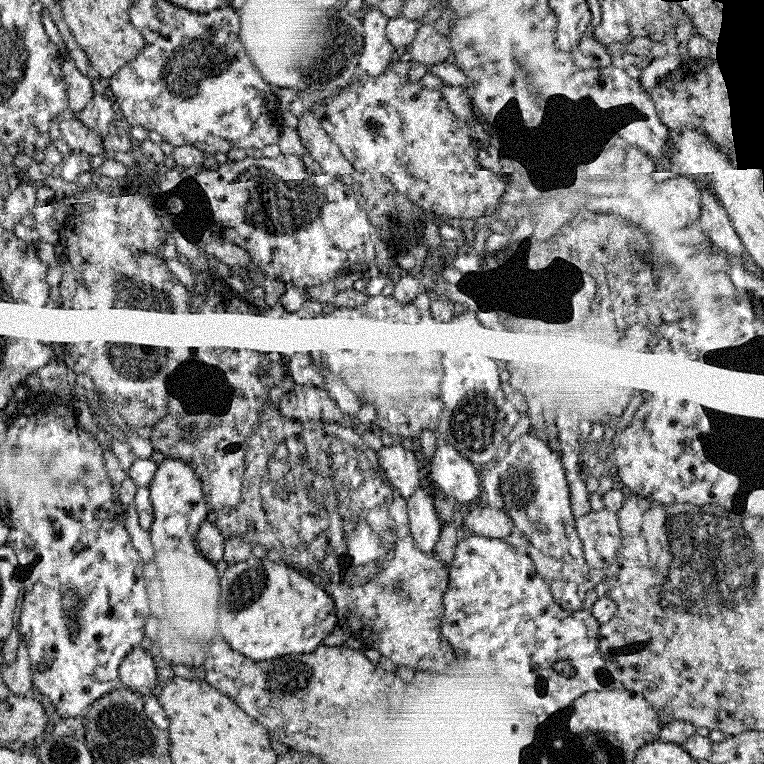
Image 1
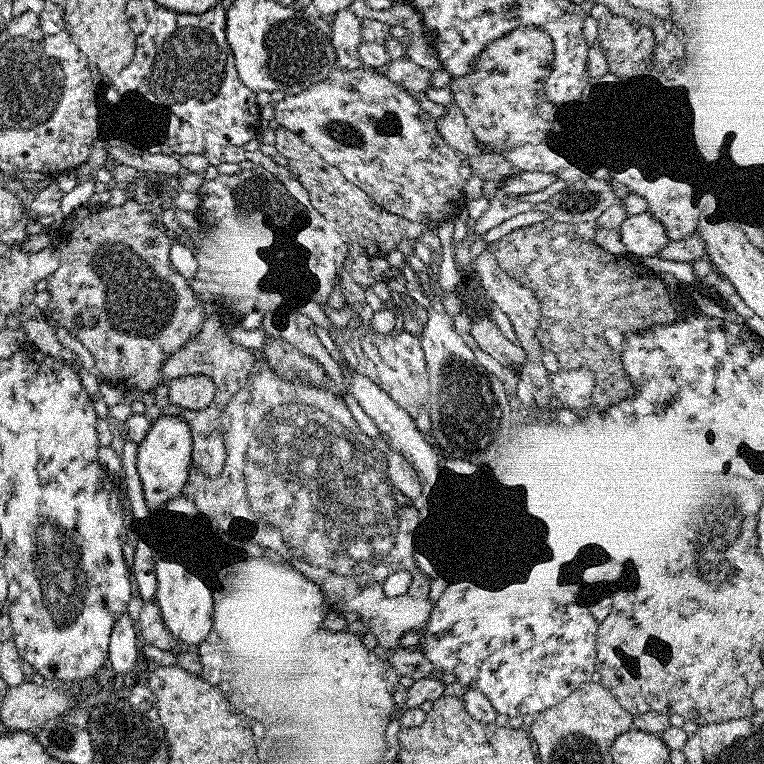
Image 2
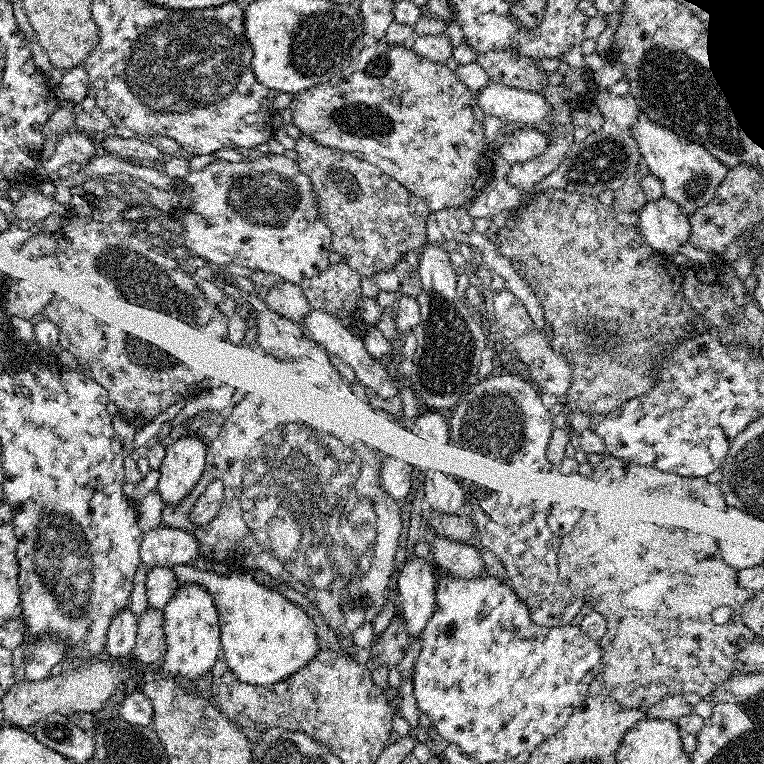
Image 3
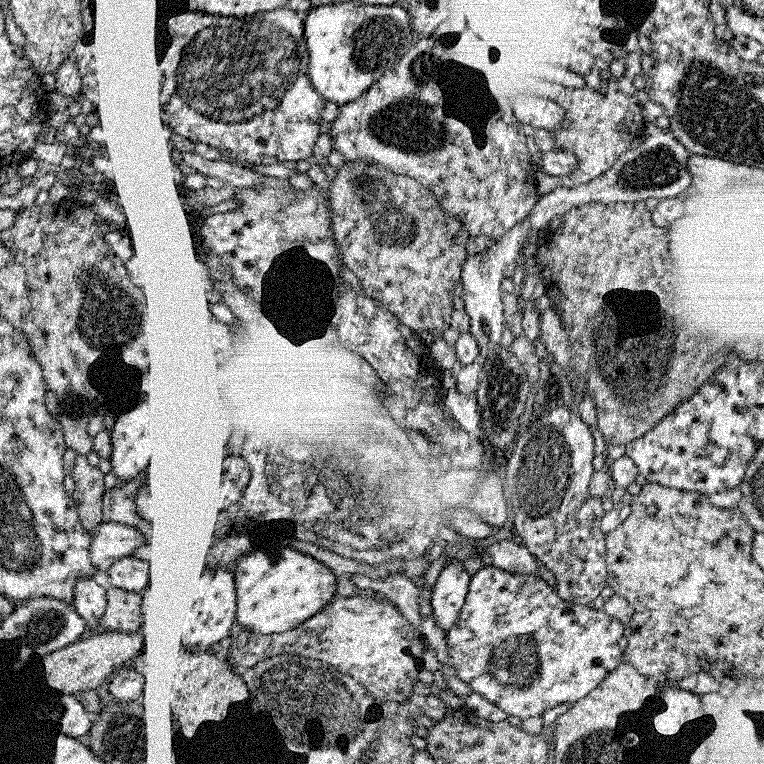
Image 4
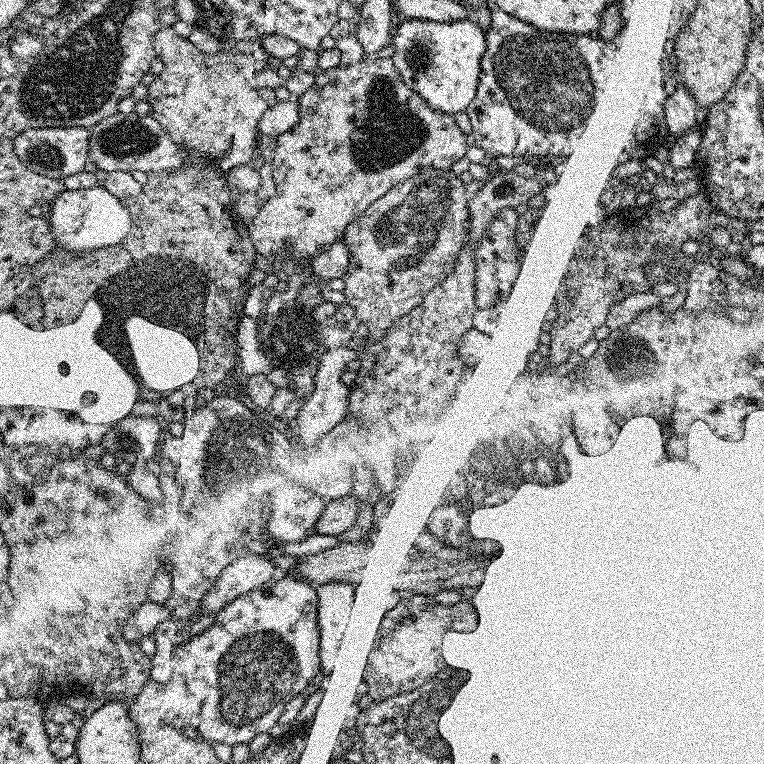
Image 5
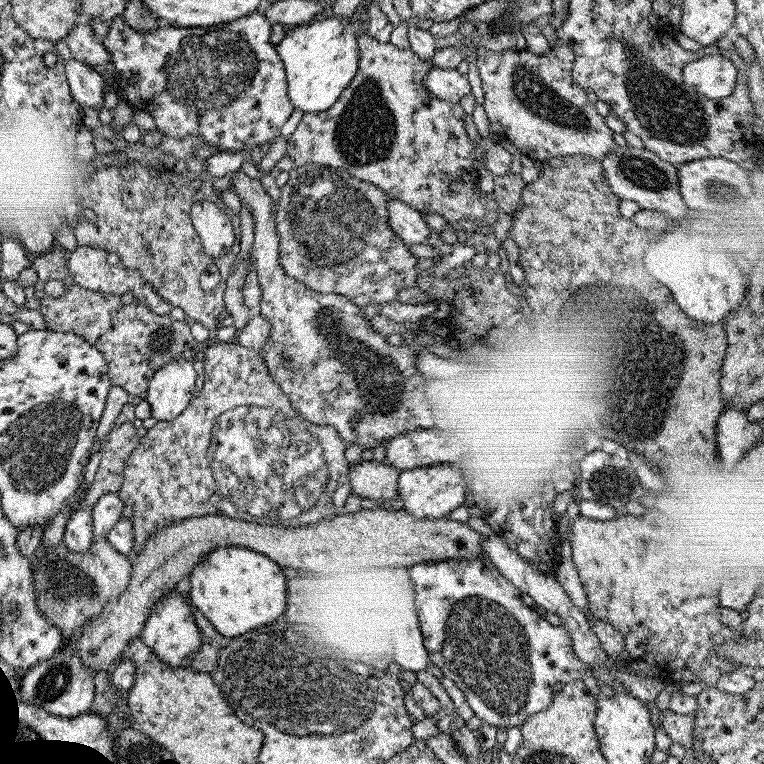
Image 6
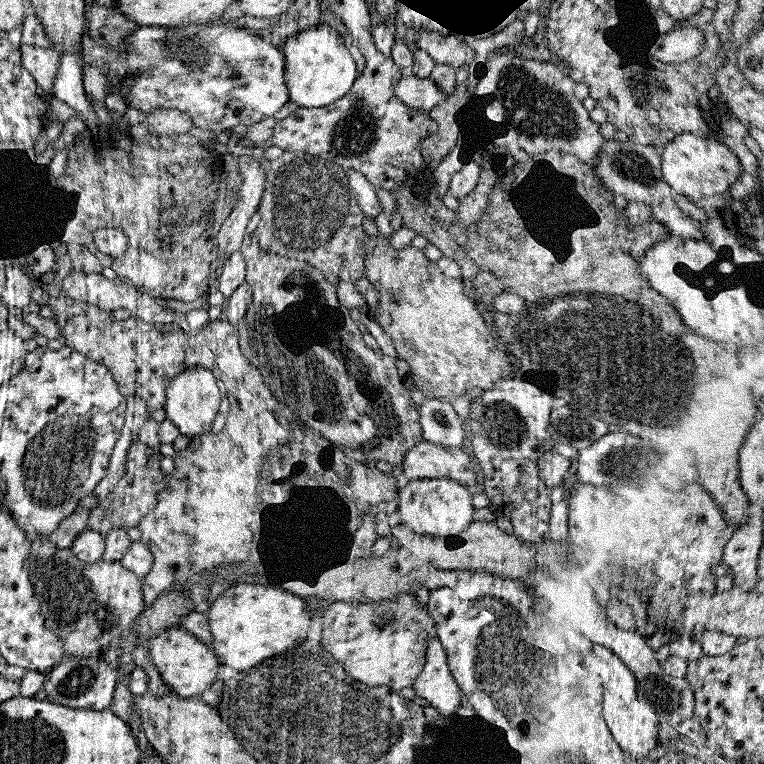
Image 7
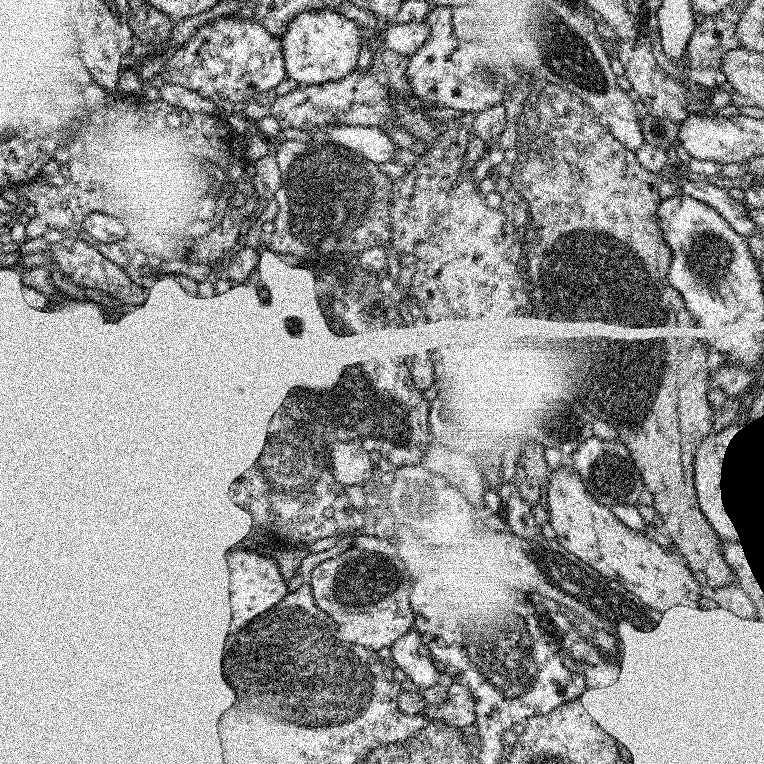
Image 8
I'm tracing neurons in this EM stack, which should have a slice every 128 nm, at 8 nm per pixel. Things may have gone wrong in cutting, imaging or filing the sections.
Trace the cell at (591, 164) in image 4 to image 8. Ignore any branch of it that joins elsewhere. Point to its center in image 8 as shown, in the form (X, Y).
(555, 42)

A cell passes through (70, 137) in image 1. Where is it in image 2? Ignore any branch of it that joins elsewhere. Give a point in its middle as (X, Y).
(160, 163)

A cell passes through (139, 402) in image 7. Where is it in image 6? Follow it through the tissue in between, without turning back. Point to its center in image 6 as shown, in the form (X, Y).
(116, 398)

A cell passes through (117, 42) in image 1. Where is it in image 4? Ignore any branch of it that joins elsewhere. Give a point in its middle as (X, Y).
(46, 5)

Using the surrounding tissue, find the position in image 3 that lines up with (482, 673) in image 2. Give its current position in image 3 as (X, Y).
(474, 716)

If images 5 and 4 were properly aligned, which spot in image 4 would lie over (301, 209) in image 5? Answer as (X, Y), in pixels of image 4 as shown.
(493, 194)

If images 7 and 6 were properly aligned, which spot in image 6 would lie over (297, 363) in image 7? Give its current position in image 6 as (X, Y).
(298, 372)

